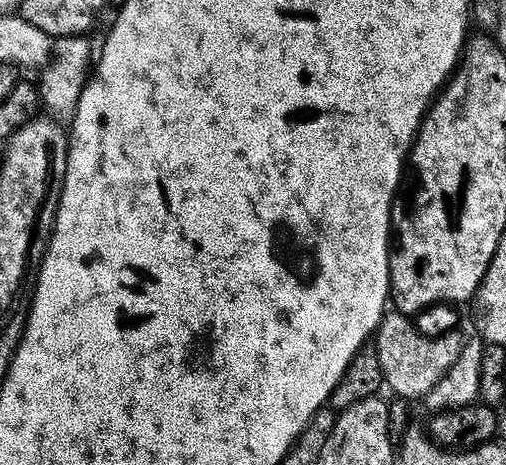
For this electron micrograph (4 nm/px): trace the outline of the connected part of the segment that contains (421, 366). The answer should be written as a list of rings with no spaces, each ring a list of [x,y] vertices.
[[[398,311],[388,312],[383,318],[379,332],[374,338],[374,348],[379,351],[381,371],[386,388],[392,389],[399,397],[415,401],[425,399],[453,371],[465,344],[462,332],[456,331],[435,340],[427,340],[416,329],[416,322]]]

